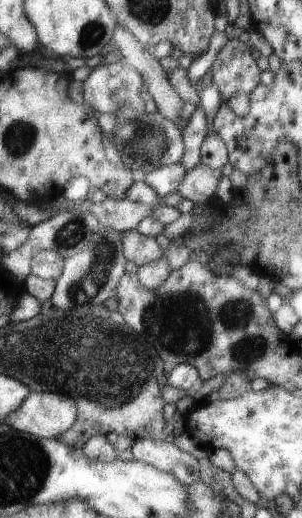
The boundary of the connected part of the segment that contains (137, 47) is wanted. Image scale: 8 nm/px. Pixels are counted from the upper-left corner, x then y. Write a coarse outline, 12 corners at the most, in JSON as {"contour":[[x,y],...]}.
{"contour":[[126,29],[113,38],[158,112],[179,124],[184,101],[159,60]]}

